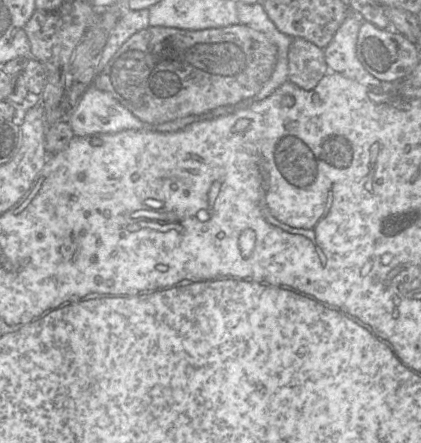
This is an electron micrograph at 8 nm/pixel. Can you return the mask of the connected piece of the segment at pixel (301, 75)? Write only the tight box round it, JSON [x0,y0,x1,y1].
[288,37,329,90]

